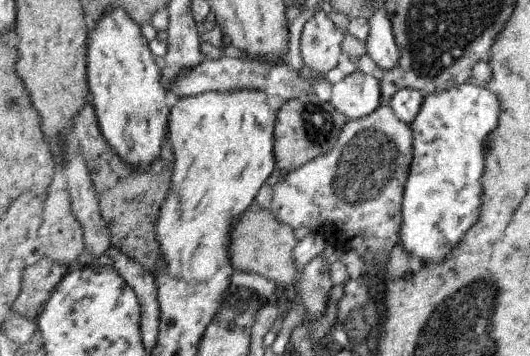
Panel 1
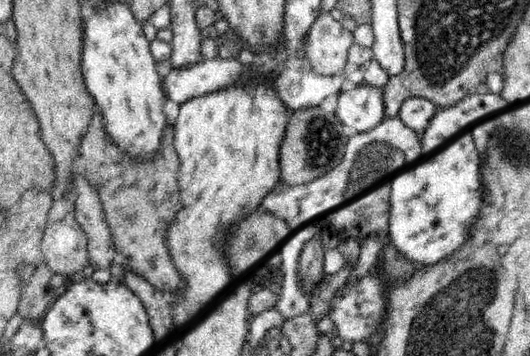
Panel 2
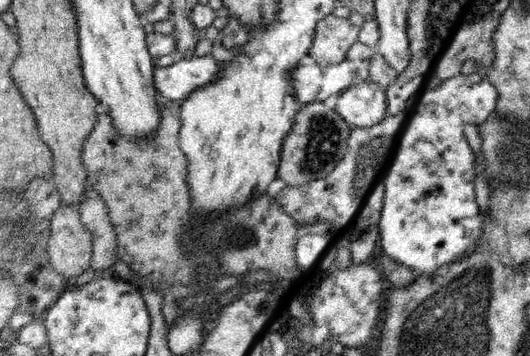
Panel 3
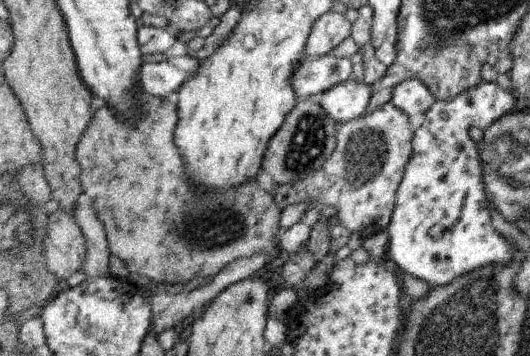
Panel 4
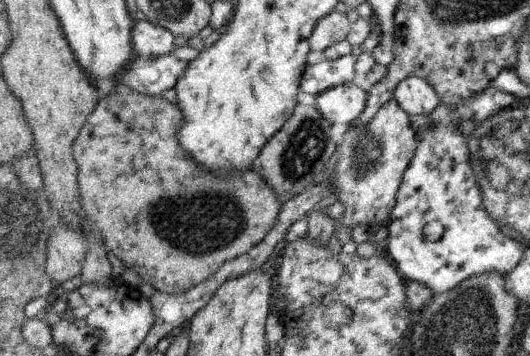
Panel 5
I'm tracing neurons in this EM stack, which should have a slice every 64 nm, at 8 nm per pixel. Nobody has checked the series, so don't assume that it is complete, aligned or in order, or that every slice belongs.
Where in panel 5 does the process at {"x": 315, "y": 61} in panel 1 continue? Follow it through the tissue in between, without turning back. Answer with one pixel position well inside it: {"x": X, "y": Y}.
{"x": 334, "y": 28}

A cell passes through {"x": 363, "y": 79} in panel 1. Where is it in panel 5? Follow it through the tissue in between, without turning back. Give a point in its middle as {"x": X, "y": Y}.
{"x": 344, "y": 104}

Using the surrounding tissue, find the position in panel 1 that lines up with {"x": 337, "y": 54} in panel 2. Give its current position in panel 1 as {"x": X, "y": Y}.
{"x": 332, "y": 47}

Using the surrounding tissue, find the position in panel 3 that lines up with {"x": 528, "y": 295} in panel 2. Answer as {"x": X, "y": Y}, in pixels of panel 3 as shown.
{"x": 525, "y": 298}

